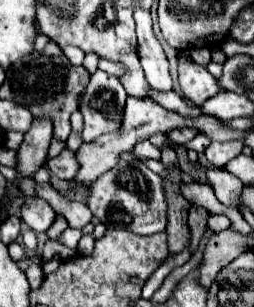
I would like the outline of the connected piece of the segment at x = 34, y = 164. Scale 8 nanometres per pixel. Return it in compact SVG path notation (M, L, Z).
M34 119L30 131L26 131L24 141L18 149L16 171L20 177L32 177L48 157L48 147L52 139L52 123L50 119Z

